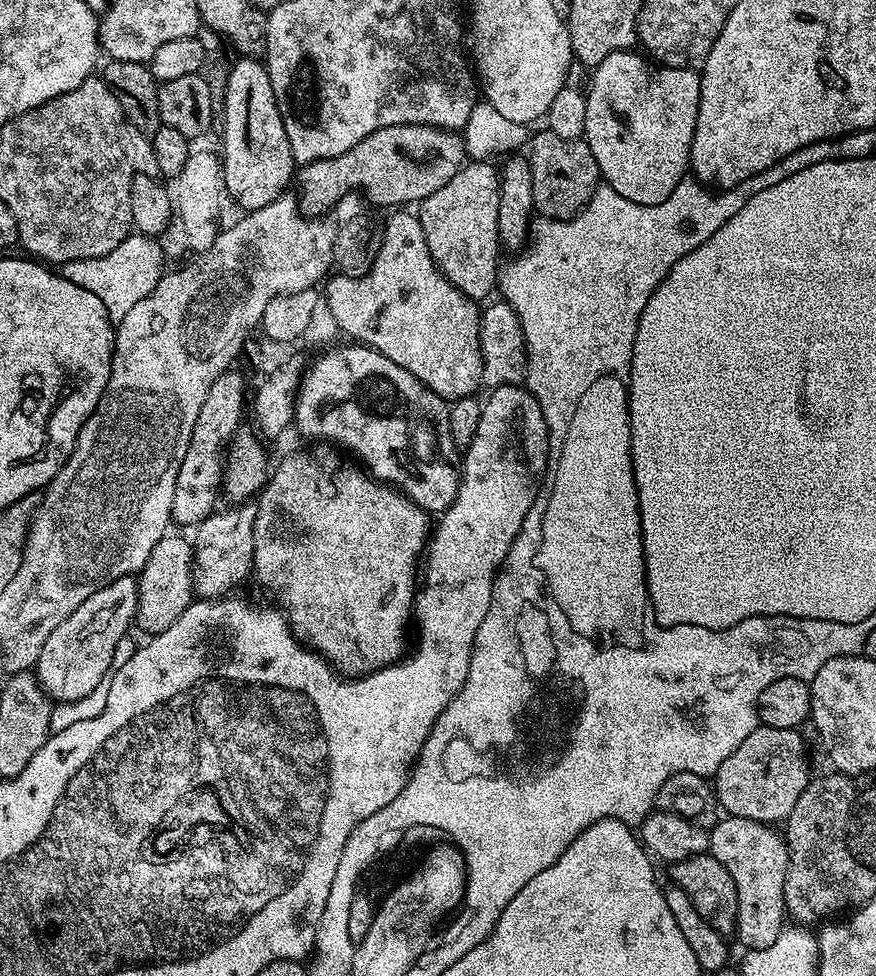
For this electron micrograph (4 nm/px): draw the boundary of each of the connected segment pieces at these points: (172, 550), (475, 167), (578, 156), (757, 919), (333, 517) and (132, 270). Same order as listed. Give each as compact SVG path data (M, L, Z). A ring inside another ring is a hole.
M169 534L162 537L158 546L150 550L150 558L146 566L138 574L136 589L135 623L147 634L155 634L166 630L166 626L174 626L174 622L194 602L192 586L192 566L194 548L184 536Z
M488 162L465 163L458 174L454 174L454 178L442 186L442 190L434 190L430 198L421 200L418 205L426 246L438 270L461 295L477 302L487 301L487 296L497 287L502 253L498 234L500 174L490 165Z
M541 130L535 136L526 148L530 174L534 174L535 211L549 220L570 220L588 205L602 183L598 162L582 138L558 138L558 134L547 130Z
M725 815L708 832L708 852L734 878L738 890L738 918L735 939L740 939L741 949L763 950L773 945L778 934L786 927L784 887L788 869L788 846L775 827L760 824L750 818Z
M300 452L297 456L288 456L280 465L271 469L268 483L260 489L255 501L256 517L254 518L254 554L252 555L251 575L270 595L281 612L288 618L301 644L320 653L337 672L349 677L366 676L376 672L387 664L394 664L405 655L404 639L410 632L410 621L414 616L414 601L418 591L418 569L426 552L430 539L430 516L422 511L413 500L395 487L382 484L372 479L367 471L361 470L355 463L340 464L336 456L328 452Z
M129 234L122 243L114 246L110 254L102 254L102 258L78 258L74 262L59 265L61 276L70 282L82 286L82 290L90 290L90 294L98 294L102 298L102 306L106 306L106 314L114 322L126 318L126 313L135 304L142 302L158 286L160 277L166 271L164 265L164 252L159 248L155 239Z

